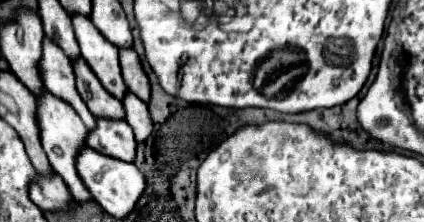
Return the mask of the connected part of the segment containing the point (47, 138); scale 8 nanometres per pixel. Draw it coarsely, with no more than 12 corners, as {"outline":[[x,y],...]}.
{"outline":[[46,88],[36,98],[36,126],[52,170],[78,202],[76,152],[88,128]]}

